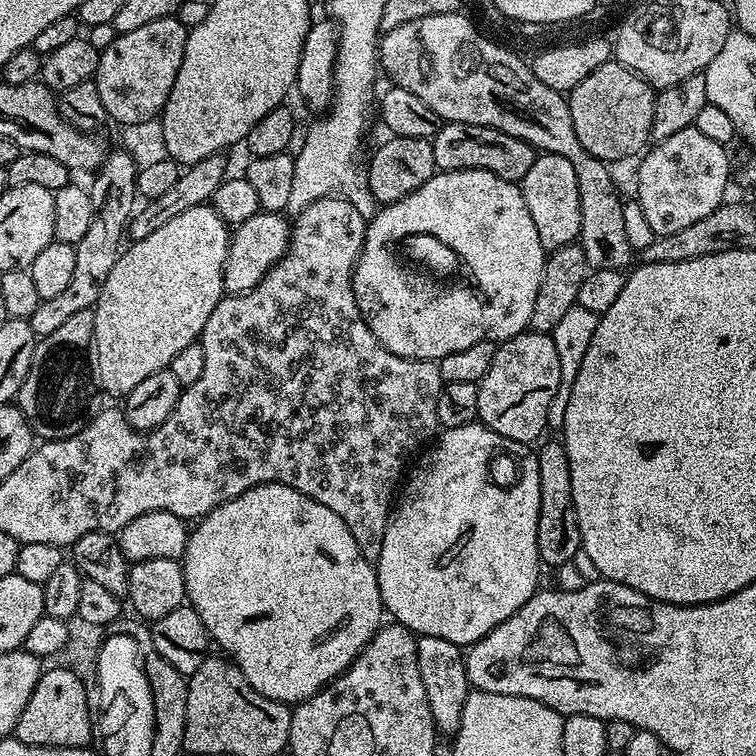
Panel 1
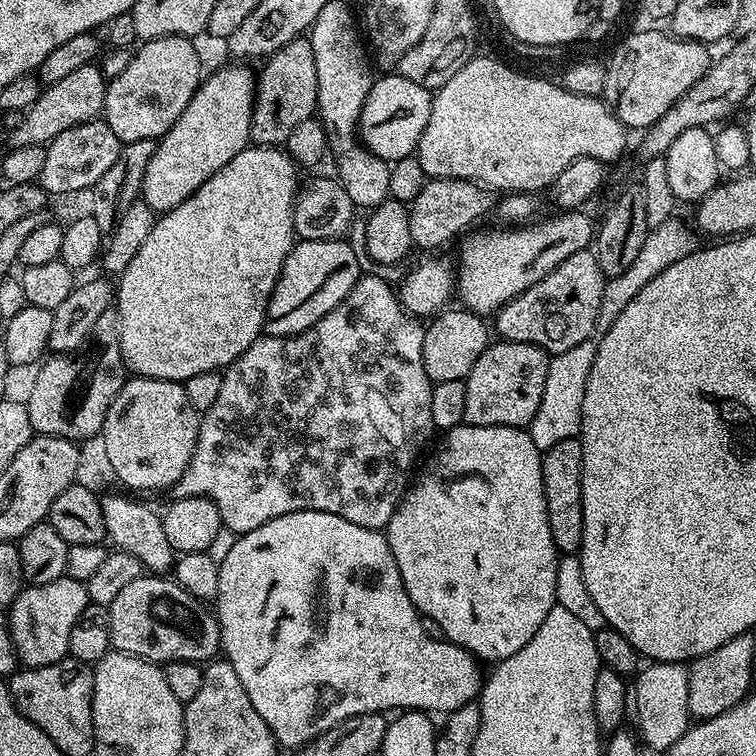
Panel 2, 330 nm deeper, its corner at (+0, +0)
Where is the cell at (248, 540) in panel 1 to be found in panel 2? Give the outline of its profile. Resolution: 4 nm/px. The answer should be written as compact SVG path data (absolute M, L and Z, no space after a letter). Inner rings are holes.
M306 510L294 514L282 514L282 518L274 518L266 522L266 526L258 526L258 530L250 530L237 535L234 546L230 546L230 554L220 564L218 570L218 594L214 601L216 621L220 623L220 647L223 659L234 666L246 695L254 705L254 710L262 714L262 722L270 726L277 745L281 749L299 750L311 740L324 736L326 730L338 726L346 718L354 718L354 714L370 714L371 712L391 713L391 708L399 710L419 710L429 714L444 712L451 714L462 706L473 703L479 697L482 687L481 665L475 656L449 640L435 640L422 630L420 612L410 602L410 594L406 594L406 586L402 582L402 574L398 574L398 562L394 562L394 554L388 545L387 535L383 531L354 526L354 522L346 522L338 514L326 514Z

